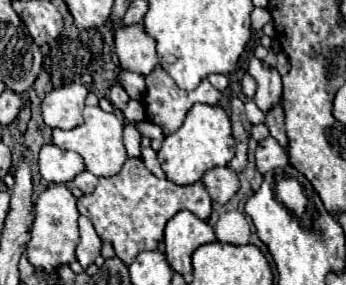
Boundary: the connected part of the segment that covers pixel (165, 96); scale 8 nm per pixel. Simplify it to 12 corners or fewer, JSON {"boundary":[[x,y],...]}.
{"boundary":[[163,67],[145,77],[147,119],[165,135],[183,125],[195,103],[223,97],[207,79],[175,85]]}

